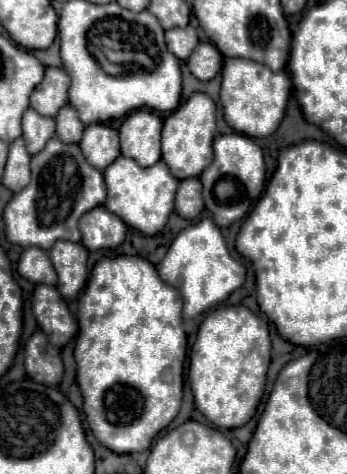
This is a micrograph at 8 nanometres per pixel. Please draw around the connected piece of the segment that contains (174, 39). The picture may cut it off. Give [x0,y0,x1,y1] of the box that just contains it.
[165,25,199,61]

